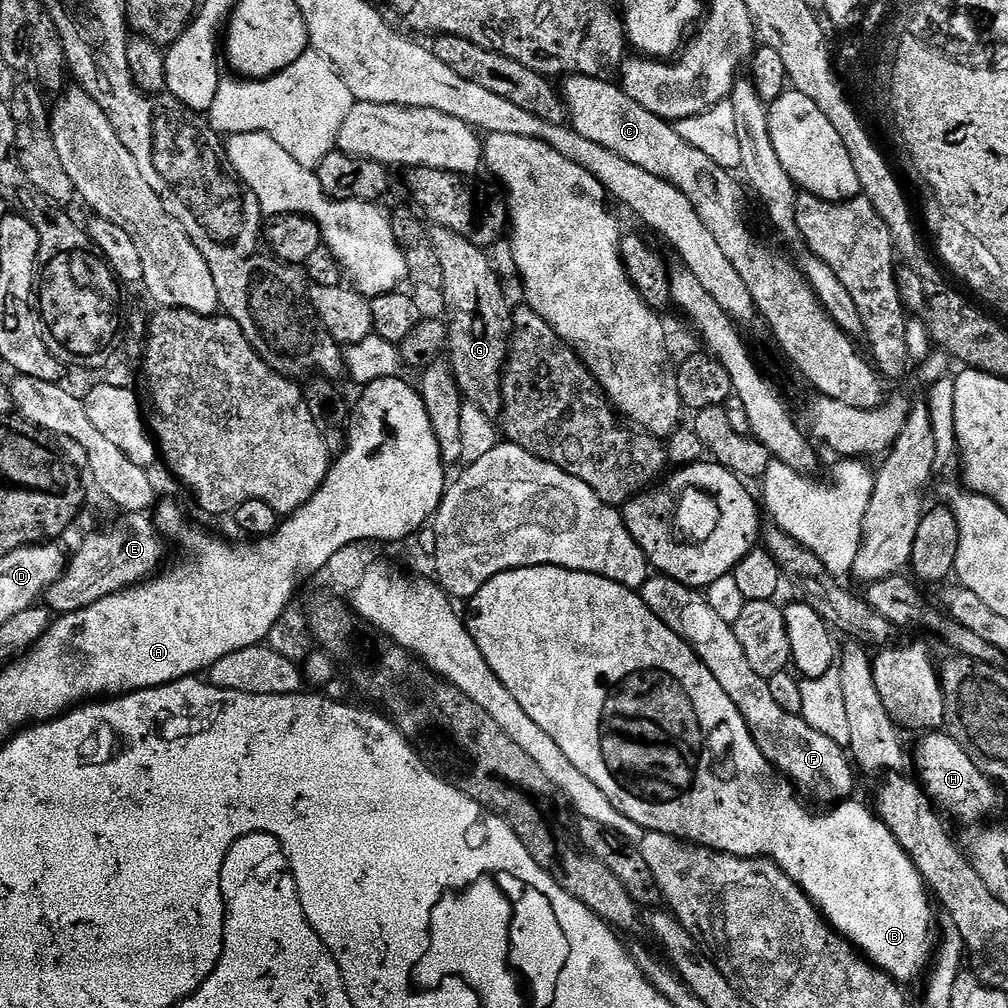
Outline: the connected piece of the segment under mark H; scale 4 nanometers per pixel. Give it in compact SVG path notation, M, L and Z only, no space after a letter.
M934 730L921 737L923 739L916 748L919 783L926 789L931 803L939 806L945 813L948 811L962 822L981 823L983 816L990 815L996 804L997 785L985 775L973 753L957 737L944 733L942 730Z

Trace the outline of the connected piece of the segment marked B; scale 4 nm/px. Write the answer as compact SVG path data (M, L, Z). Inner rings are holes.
M530 566L515 568L490 578L490 582L486 582L486 586L482 586L482 590L478 590L478 594L474 594L471 600L467 601L466 608L468 608L468 616L466 612L468 636L477 644L483 663L492 671L492 674L497 676L507 695L513 701L516 699L516 704L520 707L517 709L531 718L549 738L556 742L562 753L566 754L566 758L586 778L594 782L626 818L632 819L638 826L649 832L675 836L677 840L691 842L701 848L725 852L727 856L771 860L788 875L796 887L801 888L804 895L818 909L819 915L849 944L859 949L879 971L886 973L904 986L908 986L911 980L918 979L920 975L923 977L929 971L930 961L934 955L932 908L928 905L930 892L920 876L920 871L912 865L912 859L902 850L902 846L896 841L892 831L869 805L868 809L866 805L859 804L856 798L849 798L827 810L820 810L824 812L812 813L803 799L795 800L795 796L798 796L797 789L785 782L775 765L772 765L762 754L756 742L732 744L732 734L740 728L740 720L736 714L720 714L720 712L726 712L722 708L722 703L727 701L727 696L715 684L712 676L702 674L702 665L693 649L649 610L639 591L622 586L598 574L558 566Z

